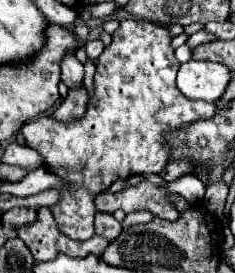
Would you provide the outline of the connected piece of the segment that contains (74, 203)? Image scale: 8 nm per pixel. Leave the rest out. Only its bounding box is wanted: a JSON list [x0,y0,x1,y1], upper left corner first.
[21,18,215,240]

